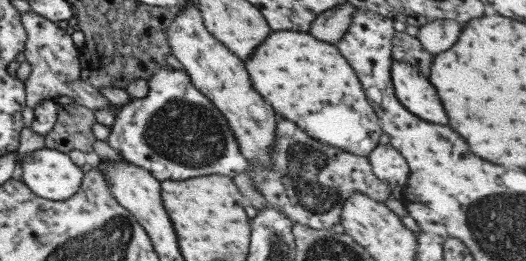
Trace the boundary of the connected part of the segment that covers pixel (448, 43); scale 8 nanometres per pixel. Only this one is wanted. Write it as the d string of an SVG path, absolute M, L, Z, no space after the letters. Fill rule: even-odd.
M434 19L419 28L417 38L426 51L438 55L450 49L460 35L460 25L452 19Z

